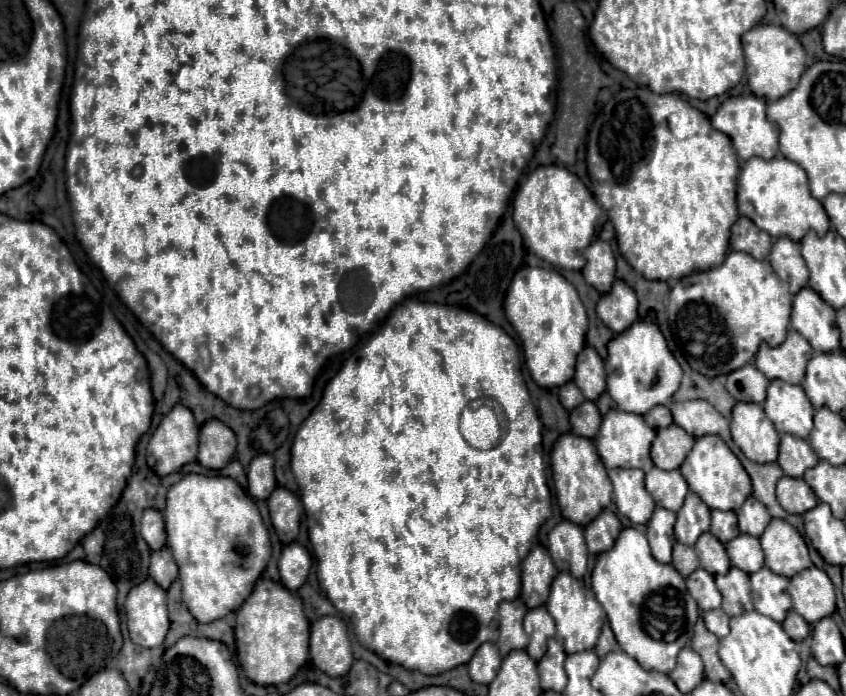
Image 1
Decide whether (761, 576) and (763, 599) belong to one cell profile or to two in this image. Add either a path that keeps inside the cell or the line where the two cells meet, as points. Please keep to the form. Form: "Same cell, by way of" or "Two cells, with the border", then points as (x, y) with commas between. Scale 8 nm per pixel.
Same cell, by way of (767, 577)

